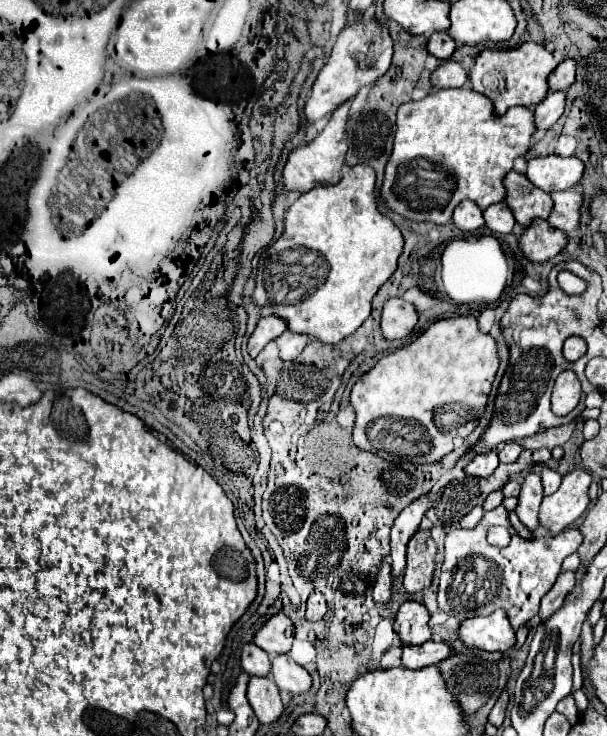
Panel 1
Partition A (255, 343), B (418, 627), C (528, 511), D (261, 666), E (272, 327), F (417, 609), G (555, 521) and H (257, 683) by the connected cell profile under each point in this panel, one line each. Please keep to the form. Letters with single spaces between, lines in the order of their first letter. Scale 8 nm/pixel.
A E
B F
C
D
G
H

